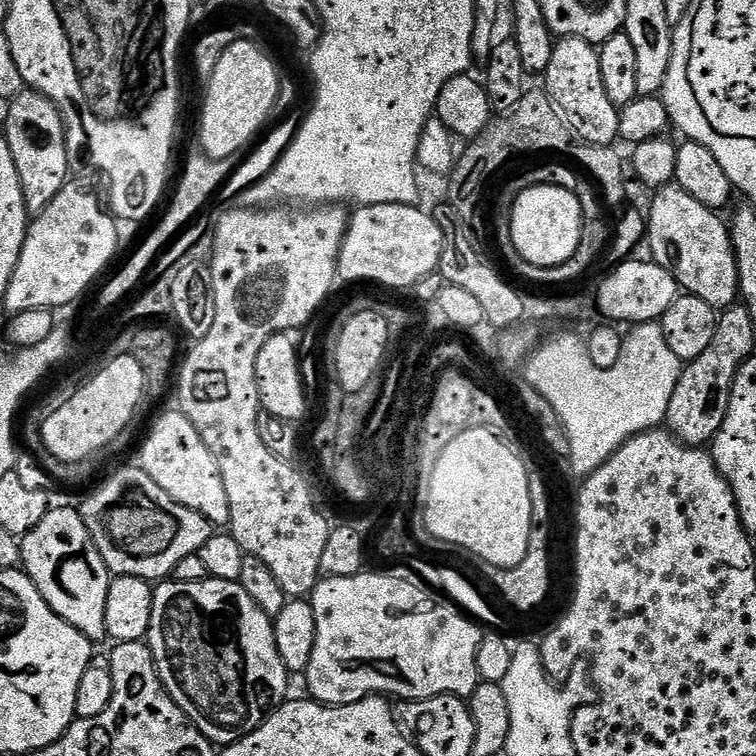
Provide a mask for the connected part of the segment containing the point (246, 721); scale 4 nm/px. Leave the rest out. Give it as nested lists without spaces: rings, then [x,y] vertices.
[[[165,578],[155,585],[146,643],[152,650],[164,689],[213,745],[227,746],[241,740],[289,699],[290,673],[282,662],[282,654],[278,654],[273,623],[273,617],[265,614],[234,580],[182,582]]]

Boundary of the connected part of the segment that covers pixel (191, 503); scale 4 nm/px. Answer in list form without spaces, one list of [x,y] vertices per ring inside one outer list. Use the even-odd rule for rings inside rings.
[[[179,410],[164,412],[153,422],[152,429],[149,430],[148,437],[140,448],[140,460],[144,472],[150,474],[150,478],[154,478],[154,482],[158,482],[158,486],[162,486],[162,490],[166,490],[170,498],[174,498],[174,502],[202,514],[214,526],[231,525],[230,498],[226,496],[226,482],[222,482],[218,462],[214,454],[210,454],[206,442],[202,442],[202,434],[194,430],[190,418],[186,418],[183,412]]]

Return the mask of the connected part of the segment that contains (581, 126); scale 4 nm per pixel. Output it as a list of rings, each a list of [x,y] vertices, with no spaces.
[[[573,36],[563,37],[550,58],[550,66],[542,73],[548,97],[556,103],[568,127],[588,146],[612,146],[620,140],[620,109],[606,98],[602,86],[599,51],[590,42]]]

